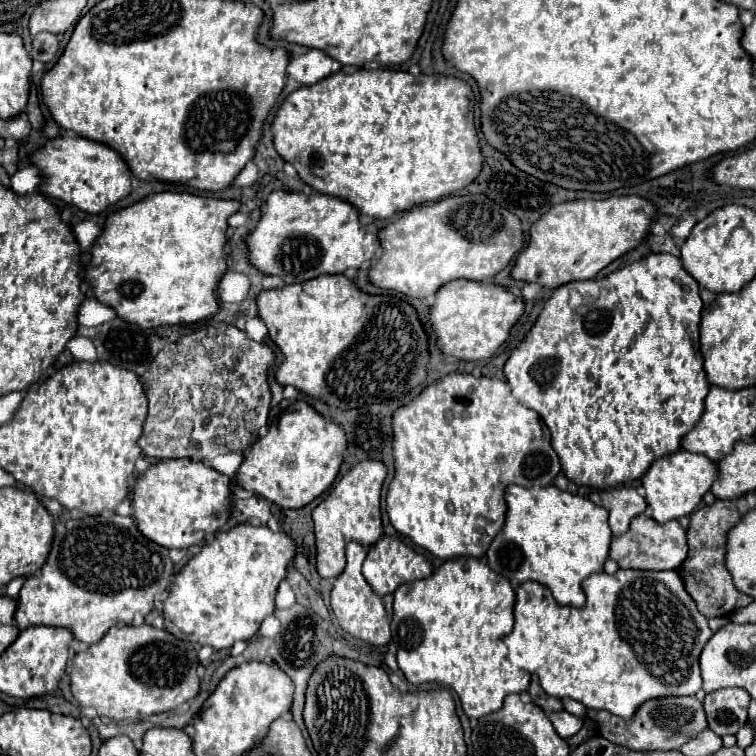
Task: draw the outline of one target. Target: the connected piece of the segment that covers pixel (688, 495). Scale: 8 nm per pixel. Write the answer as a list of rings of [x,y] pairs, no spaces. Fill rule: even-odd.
[[[681,450],[671,456],[659,458],[657,462],[653,462],[653,466],[643,476],[645,498],[649,502],[649,508],[653,510],[651,516],[659,524],[665,524],[669,520],[679,520],[683,516],[693,514],[693,510],[699,506],[699,502],[711,490],[717,478],[719,478],[717,464],[701,454],[691,454],[691,452]]]

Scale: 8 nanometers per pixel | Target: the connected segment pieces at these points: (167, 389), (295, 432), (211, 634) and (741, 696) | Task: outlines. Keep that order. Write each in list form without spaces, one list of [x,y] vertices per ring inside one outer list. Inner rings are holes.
[[[213,322],[165,346],[151,362],[145,380],[149,418],[139,440],[143,454],[209,462],[219,454],[247,450],[259,438],[259,428],[269,426],[271,388],[267,378],[273,362],[275,352],[269,344],[255,342],[225,322]]]
[[[299,400],[269,426],[265,438],[259,438],[259,442],[251,446],[239,468],[237,482],[259,496],[273,500],[281,508],[303,508],[335,482],[345,450],[345,430],[337,422],[325,420],[307,402]]]
[[[239,524],[227,532],[215,534],[211,544],[205,544],[199,554],[195,554],[187,566],[175,576],[175,586],[169,590],[169,598],[163,602],[165,628],[177,638],[189,640],[199,646],[213,646],[215,650],[231,648],[237,640],[251,640],[261,622],[275,610],[275,594],[279,582],[287,576],[289,564],[297,556],[297,544],[285,532],[273,532],[269,526]]]
[[[721,688],[707,694],[703,706],[709,730],[713,730],[717,736],[737,734],[747,720],[749,704],[751,696],[743,688]]]

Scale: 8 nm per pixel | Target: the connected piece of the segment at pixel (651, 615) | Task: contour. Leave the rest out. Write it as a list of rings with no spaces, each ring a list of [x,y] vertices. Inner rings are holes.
[[[619,570],[617,574],[593,574],[583,582],[587,606],[559,606],[551,592],[539,582],[521,584],[515,594],[515,628],[503,638],[507,660],[539,676],[543,690],[555,698],[573,698],[587,708],[607,710],[623,720],[631,720],[641,704],[665,696],[695,696],[701,686],[699,656],[713,636],[709,620],[699,612],[695,600],[685,590],[679,572]]]

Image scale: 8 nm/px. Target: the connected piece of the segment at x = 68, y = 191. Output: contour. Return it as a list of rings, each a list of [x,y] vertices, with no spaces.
[[[61,136],[59,140],[49,140],[37,154],[33,154],[33,164],[43,172],[43,184],[39,188],[45,196],[75,204],[89,214],[99,214],[133,192],[131,168],[123,162],[119,152],[87,138]]]

